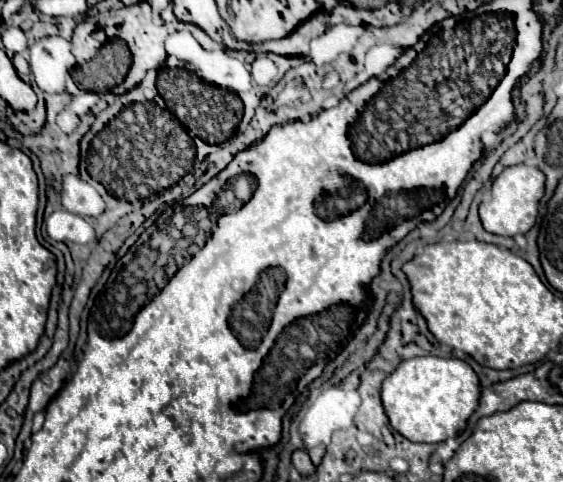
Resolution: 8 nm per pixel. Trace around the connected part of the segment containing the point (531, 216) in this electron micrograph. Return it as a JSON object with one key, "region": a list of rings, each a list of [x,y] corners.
{"region":[[[525,164],[505,168],[491,186],[491,198],[481,202],[479,206],[483,228],[499,236],[527,234],[535,226],[539,214],[539,200],[543,198],[543,194],[545,194],[545,174],[539,168]]]}

